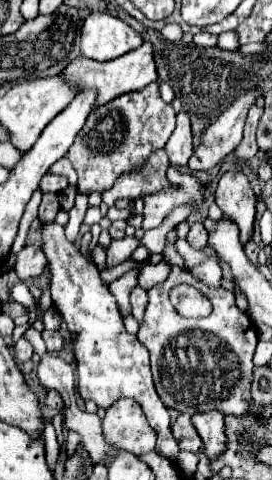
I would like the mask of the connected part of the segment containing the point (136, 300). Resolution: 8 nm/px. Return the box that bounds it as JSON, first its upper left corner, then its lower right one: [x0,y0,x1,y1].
[131,287,147,323]

